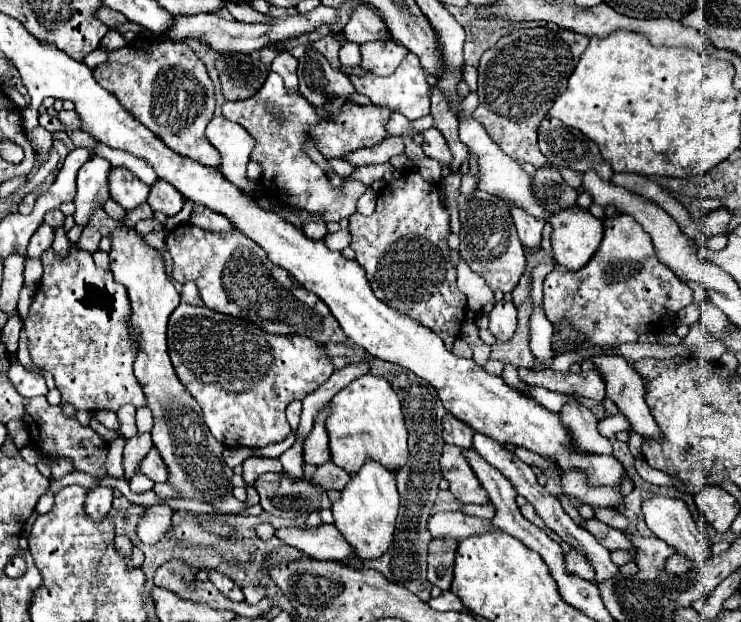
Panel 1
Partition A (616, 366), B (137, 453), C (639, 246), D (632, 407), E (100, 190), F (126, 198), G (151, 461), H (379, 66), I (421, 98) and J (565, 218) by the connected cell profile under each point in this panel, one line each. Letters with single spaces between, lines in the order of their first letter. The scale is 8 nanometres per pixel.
A D
B
C
E
F
G
H
I
J

